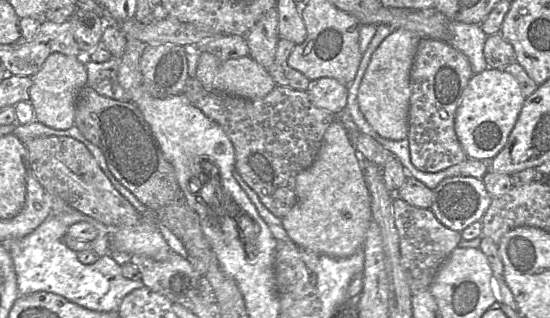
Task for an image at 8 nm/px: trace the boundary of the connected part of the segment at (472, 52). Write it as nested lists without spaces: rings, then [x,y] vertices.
[[[446,19],[448,35],[446,41],[462,52],[470,63],[473,74],[478,74],[488,68],[483,49],[487,35],[480,24],[468,24]]]

